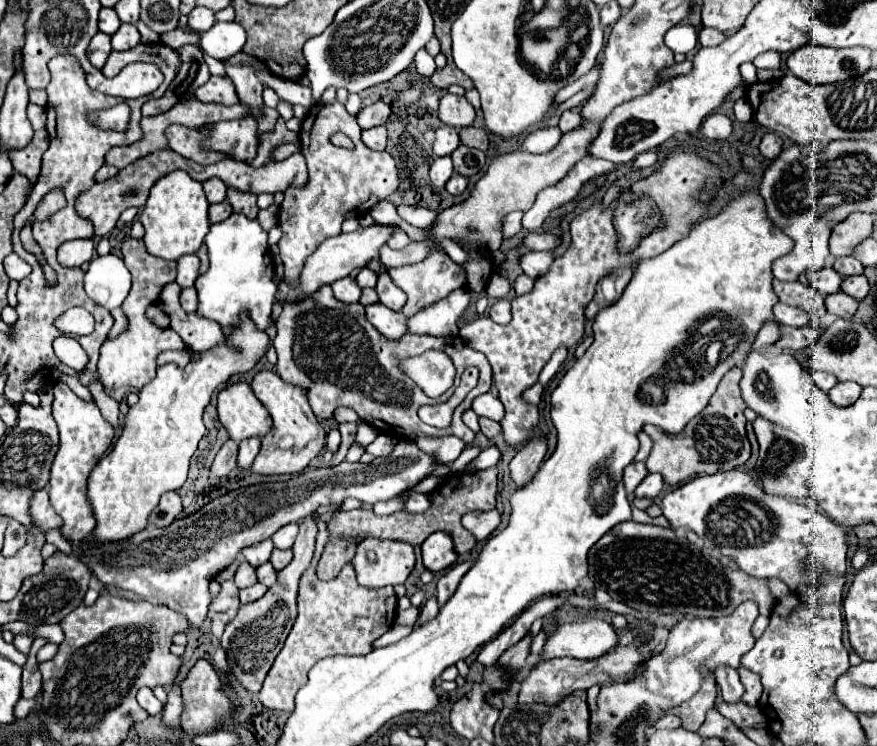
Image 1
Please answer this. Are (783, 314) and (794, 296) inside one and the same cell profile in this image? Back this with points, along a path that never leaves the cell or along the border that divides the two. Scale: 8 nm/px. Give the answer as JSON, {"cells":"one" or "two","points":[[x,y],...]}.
{"cells":"two","points":[[778,301],[804,310],[814,320]]}

